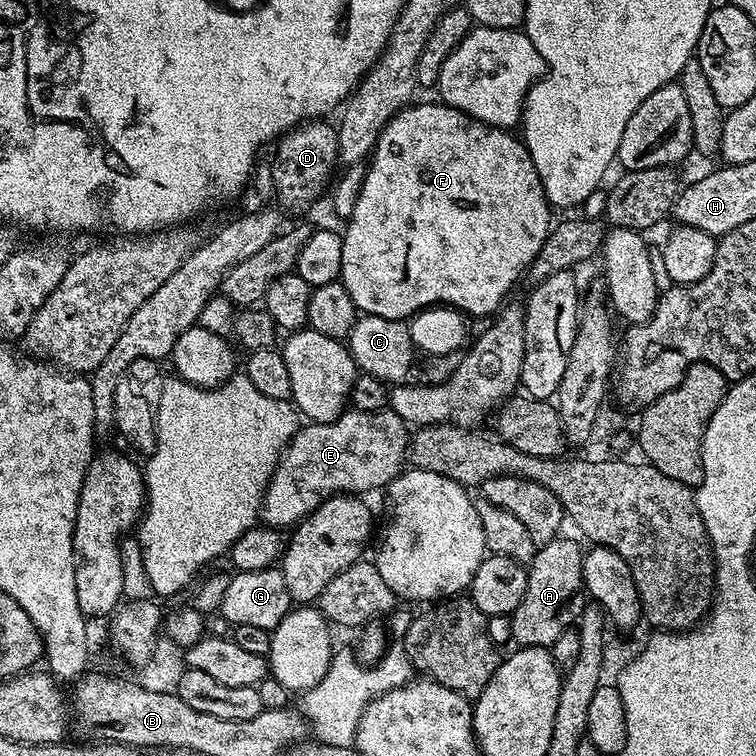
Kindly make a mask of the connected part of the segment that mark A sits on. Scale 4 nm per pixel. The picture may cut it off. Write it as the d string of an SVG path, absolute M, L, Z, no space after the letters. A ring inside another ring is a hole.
M557 538L537 547L536 557L527 565L528 581L524 600L512 611L512 639L525 648L551 649L561 634L579 621L586 607L584 553L572 540Z

